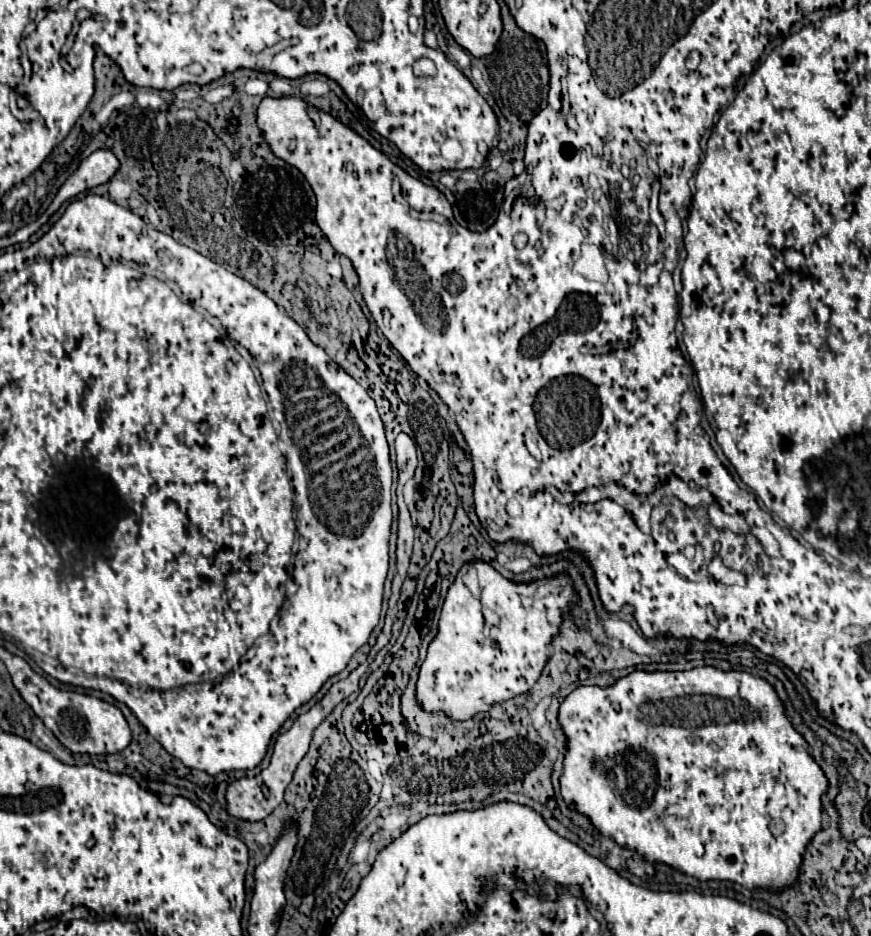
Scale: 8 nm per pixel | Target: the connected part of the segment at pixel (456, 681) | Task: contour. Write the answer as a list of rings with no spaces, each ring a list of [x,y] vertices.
[[[481,561],[471,563],[463,571],[475,571],[479,593],[471,593],[471,589],[463,581],[463,573],[457,575],[443,605],[439,633],[429,645],[427,659],[421,665],[417,681],[417,699],[423,709],[443,711],[453,719],[469,719],[475,713],[487,711],[493,703],[527,693],[541,675],[541,669],[547,661],[545,649],[549,649],[551,639],[557,635],[563,615],[569,611],[571,603],[577,601],[577,595],[573,593],[573,587],[567,577],[543,579],[531,585],[517,585],[501,577],[489,563]]]

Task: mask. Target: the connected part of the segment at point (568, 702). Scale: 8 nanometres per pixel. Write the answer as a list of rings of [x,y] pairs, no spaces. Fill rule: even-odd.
[[[697,667],[691,671],[681,673],[647,673],[647,671],[633,671],[631,675],[619,679],[613,687],[577,687],[559,707],[559,723],[567,735],[569,753],[565,755],[565,769],[561,775],[561,795],[569,805],[575,805],[577,811],[585,813],[591,823],[607,837],[613,837],[619,845],[627,845],[635,849],[649,861],[661,861],[679,869],[699,881],[707,879],[721,879],[721,881],[737,881],[747,889],[765,887],[765,889],[783,889],[793,885],[797,877],[797,869],[801,863],[801,855],[805,845],[809,843],[811,835],[821,829],[821,797],[827,791],[827,779],[819,765],[809,755],[809,747],[805,739],[791,727],[791,721],[783,713],[783,705],[773,691],[773,687],[763,681],[761,677],[753,677],[749,673],[739,671],[719,671],[715,667]],[[723,705],[721,719],[731,719],[729,723],[717,723],[717,709]],[[777,817],[785,823],[785,831],[773,835],[769,829],[771,819]]]

